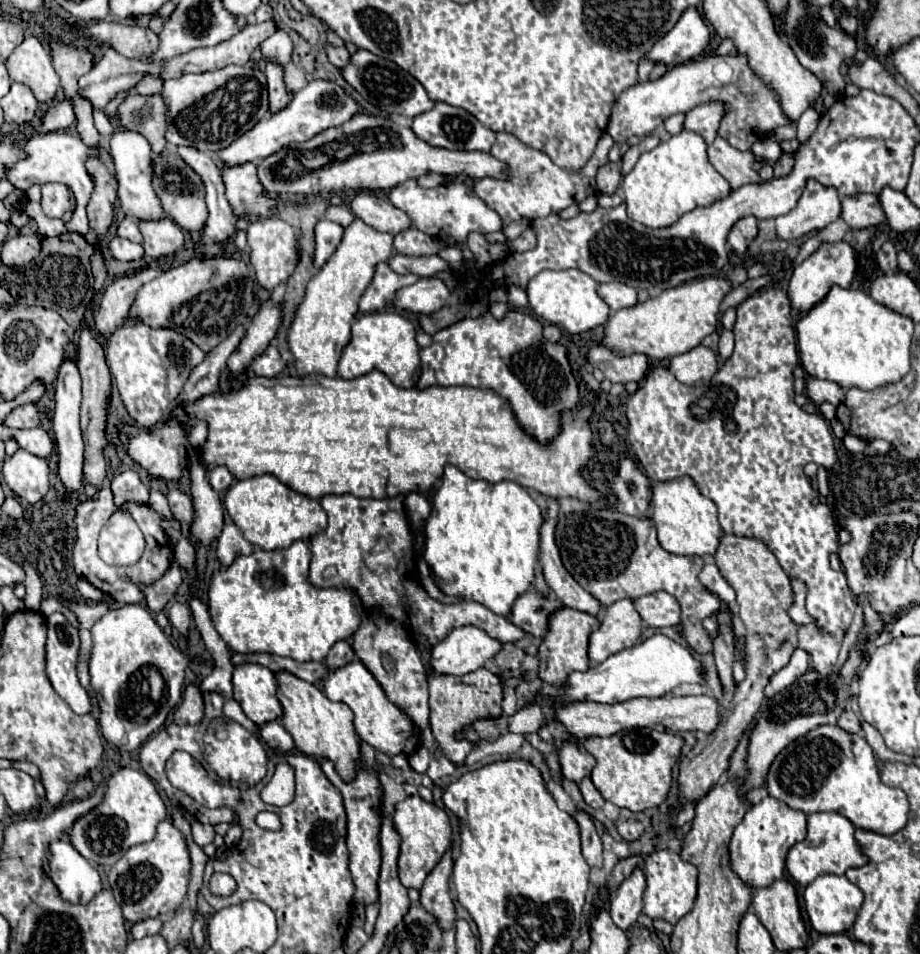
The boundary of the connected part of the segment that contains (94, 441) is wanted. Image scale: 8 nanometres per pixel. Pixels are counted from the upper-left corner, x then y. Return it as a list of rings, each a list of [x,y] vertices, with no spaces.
[[[86,328],[80,334],[80,342],[78,342],[78,372],[82,376],[82,416],[80,416],[80,424],[82,424],[82,434],[84,434],[84,444],[86,444],[86,454],[84,454],[84,482],[92,484],[96,488],[102,486],[106,472],[108,472],[108,464],[104,458],[104,448],[108,444],[108,436],[106,436],[106,422],[108,422],[108,408],[110,408],[110,370],[106,366],[104,360],[104,350],[98,344],[94,332],[90,328]]]

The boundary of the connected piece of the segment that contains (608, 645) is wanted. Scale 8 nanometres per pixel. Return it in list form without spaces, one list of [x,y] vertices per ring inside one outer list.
[[[618,600],[606,608],[600,628],[590,636],[590,660],[602,662],[608,656],[632,648],[642,634],[642,618],[632,600]]]

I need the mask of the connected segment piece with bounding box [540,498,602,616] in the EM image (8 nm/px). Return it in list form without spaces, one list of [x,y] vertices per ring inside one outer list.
[[[548,498],[548,520],[540,528],[540,564],[544,578],[554,594],[564,602],[564,606],[596,616],[602,604],[590,596],[562,566],[558,548],[554,544],[554,524],[558,518],[558,502]]]

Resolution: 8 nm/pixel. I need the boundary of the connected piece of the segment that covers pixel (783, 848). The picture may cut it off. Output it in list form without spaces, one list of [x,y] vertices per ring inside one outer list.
[[[766,796],[754,804],[736,826],[730,840],[730,858],[734,872],[748,882],[752,888],[770,886],[774,880],[780,880],[786,866],[788,850],[806,838],[806,814],[790,808],[786,802]]]

